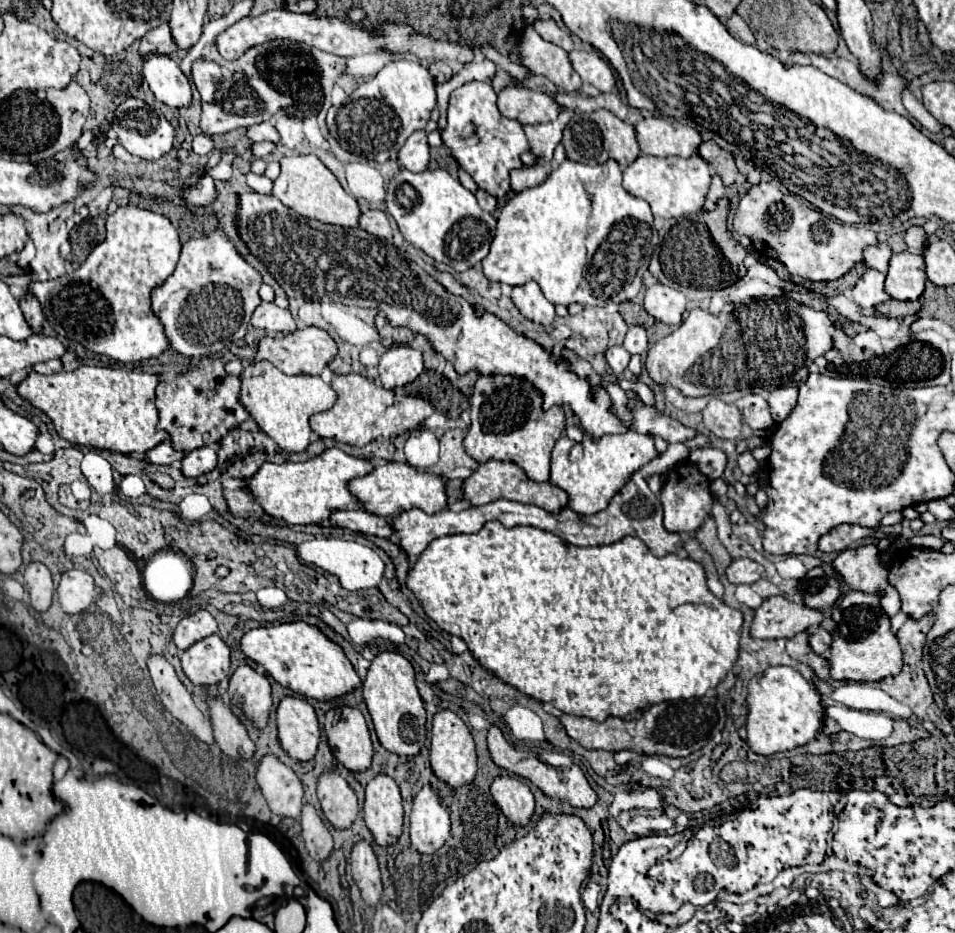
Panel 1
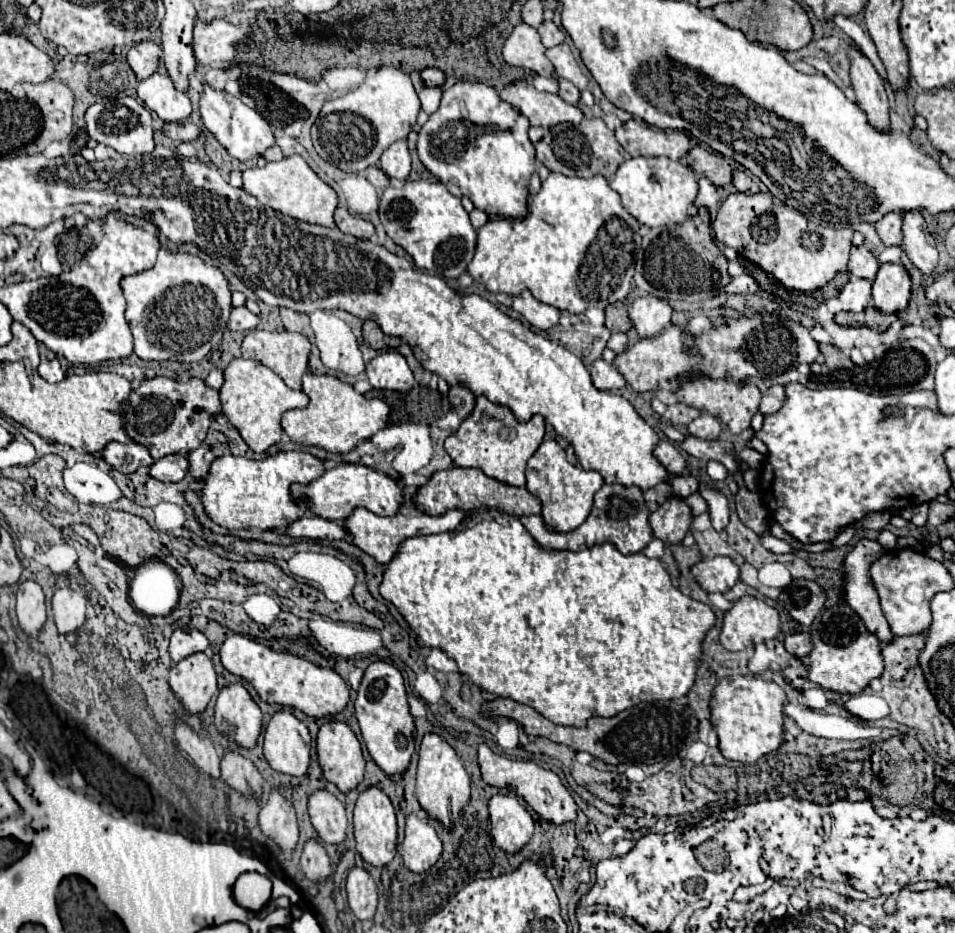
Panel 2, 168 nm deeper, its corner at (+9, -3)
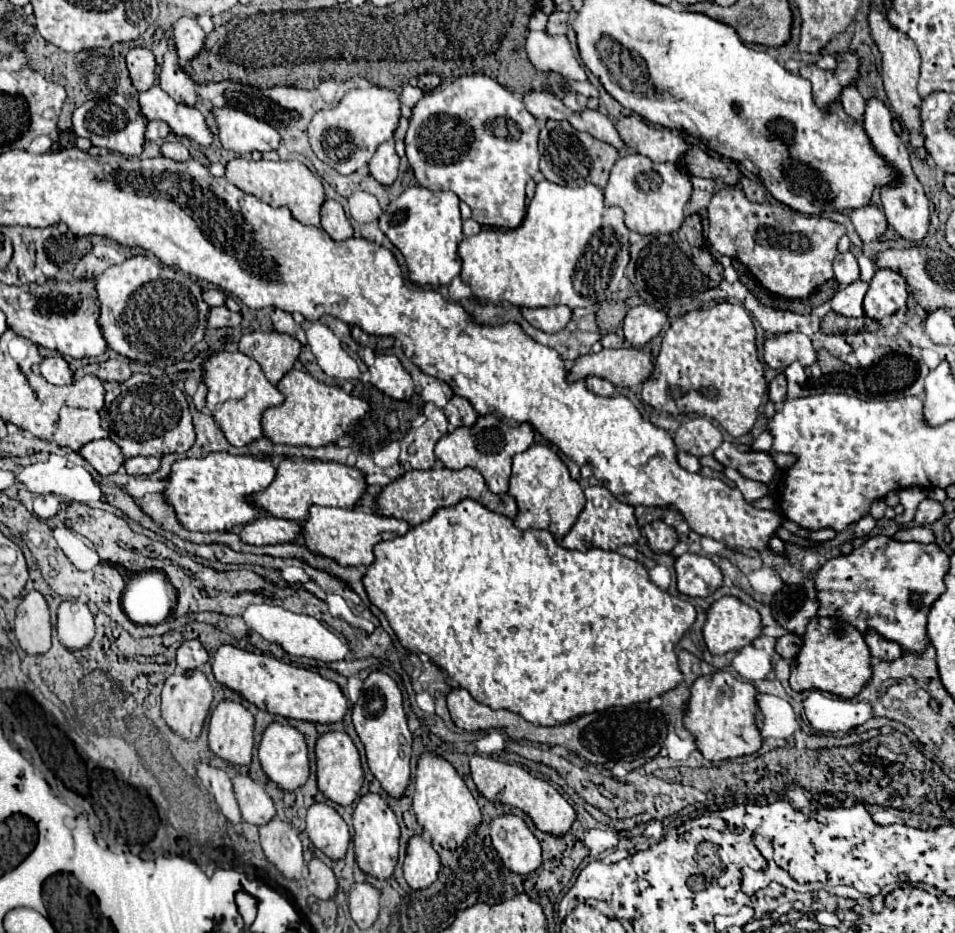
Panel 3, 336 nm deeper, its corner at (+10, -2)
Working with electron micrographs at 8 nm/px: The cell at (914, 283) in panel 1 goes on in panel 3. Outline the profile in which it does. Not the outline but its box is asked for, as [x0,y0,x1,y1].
[863,269,909,321]

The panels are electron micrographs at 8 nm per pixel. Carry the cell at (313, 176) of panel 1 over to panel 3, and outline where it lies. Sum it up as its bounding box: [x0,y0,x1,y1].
[225,159,325,225]

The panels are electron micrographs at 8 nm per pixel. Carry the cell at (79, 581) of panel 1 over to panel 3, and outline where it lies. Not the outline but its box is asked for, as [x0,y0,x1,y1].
[57,601,95,649]

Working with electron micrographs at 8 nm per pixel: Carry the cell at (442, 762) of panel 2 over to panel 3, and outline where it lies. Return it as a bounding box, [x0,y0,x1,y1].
[413,751,481,847]

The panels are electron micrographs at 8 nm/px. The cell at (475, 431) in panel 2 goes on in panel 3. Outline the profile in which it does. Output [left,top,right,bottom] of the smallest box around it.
[435,415,535,493]

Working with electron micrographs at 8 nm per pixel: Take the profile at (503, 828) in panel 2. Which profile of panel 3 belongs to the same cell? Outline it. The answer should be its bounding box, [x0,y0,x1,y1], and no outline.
[491,813,541,875]

